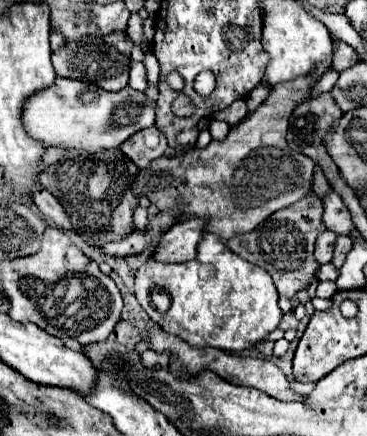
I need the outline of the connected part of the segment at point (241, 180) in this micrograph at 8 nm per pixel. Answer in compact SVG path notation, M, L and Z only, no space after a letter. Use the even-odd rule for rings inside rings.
M331 57L325 63L321 63L321 67L317 67L317 71L313 75L309 75L309 79L295 79L293 83L279 83L279 87L273 87L267 101L255 113L247 115L241 121L241 125L235 125L223 141L211 141L205 149L195 147L195 149L185 151L183 155L155 159L147 169L139 171L137 179L133 181L133 187L135 187L133 191L137 191L137 195L145 195L151 203L157 205L159 211L173 209L175 197L185 201L187 207L185 207L185 215L181 215L181 219L187 219L189 215L191 217L209 217L209 227L205 231L215 233L223 241L231 239L237 233L253 231L259 223L263 223L275 211L291 207L293 203L297 203L299 199L303 199L305 195L311 193L315 163L309 157L305 157L289 147L289 143L285 139L289 117L291 117L295 103L299 103L307 97L309 89L317 83L317 79L329 67L331 67Z

